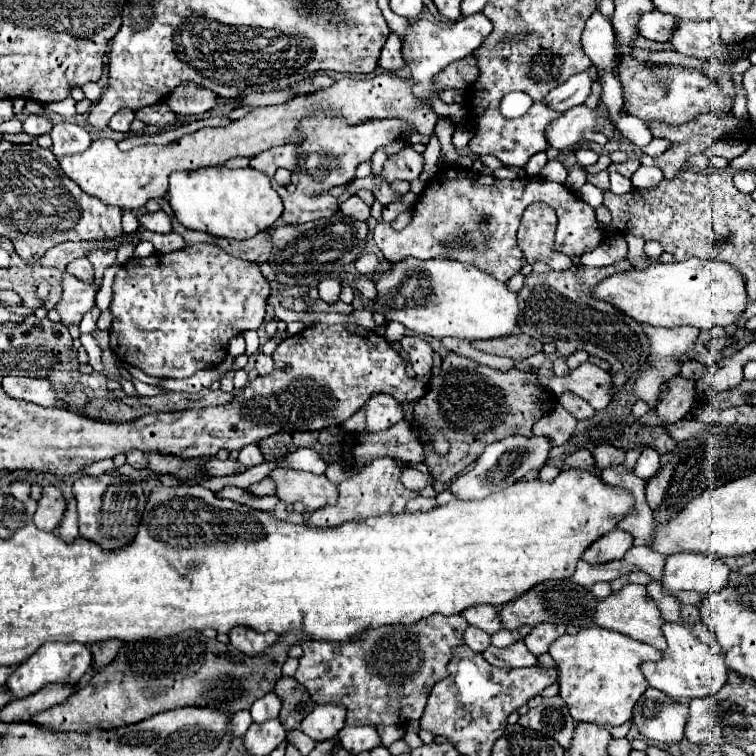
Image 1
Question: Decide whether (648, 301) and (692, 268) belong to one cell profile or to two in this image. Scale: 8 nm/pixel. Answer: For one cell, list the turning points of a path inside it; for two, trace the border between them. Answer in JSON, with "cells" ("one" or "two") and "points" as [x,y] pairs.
{"cells":"one","points":[[668,282]]}

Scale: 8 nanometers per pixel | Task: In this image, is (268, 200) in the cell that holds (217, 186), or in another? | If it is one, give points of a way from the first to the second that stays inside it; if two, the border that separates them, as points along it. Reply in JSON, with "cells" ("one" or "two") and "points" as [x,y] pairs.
{"cells":"one","points":[[237,197]]}

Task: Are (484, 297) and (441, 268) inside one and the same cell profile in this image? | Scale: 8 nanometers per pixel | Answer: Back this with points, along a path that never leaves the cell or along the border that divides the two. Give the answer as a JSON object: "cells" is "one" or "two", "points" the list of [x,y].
{"cells":"one","points":[[464,287]]}

